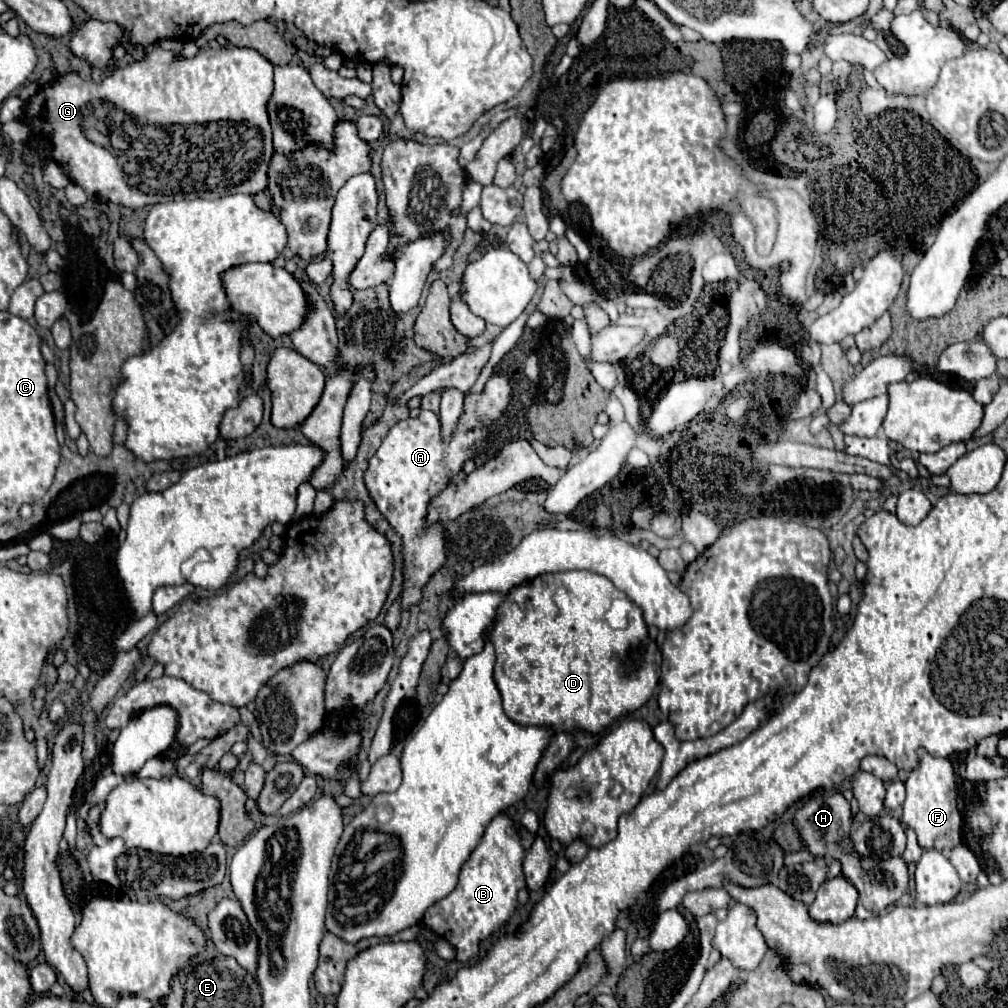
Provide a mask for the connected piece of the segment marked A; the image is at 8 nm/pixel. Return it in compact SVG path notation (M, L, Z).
M490 376L490 380L486 382L484 390L478 392L478 394L470 394L466 396L464 400L464 412L460 416L460 424L458 424L458 430L454 432L452 440L450 442L442 442L440 440L440 420L434 412L430 410L424 410L420 412L418 418L408 418L408 420L402 420L398 422L390 432L388 436L384 438L382 446L378 448L378 452L372 456L370 460L370 466L366 470L366 486L370 490L370 496L374 498L378 510L390 520L390 524L396 528L396 532L402 536L402 542L404 542L404 590L402 590L402 610L408 610L412 604L418 604L420 598L422 598L422 584L426 584L426 580L438 570L442 568L442 548L444 548L444 528L442 524L432 524L432 526L426 526L426 508L428 508L428 502L438 494L442 492L448 484L452 484L454 480L458 480L458 472L462 470L464 462L468 458L474 458L484 446L484 436L488 434L490 426L496 422L496 418L500 418L500 414L506 410L510 402L510 384L508 384L508 378L506 376Z

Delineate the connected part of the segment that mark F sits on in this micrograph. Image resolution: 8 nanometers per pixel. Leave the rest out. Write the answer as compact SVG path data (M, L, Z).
M924 748L916 750L918 766L910 770L904 786L906 786L906 800L904 800L904 822L906 826L914 828L918 836L918 844L926 848L938 848L940 852L948 852L962 842L960 826L962 816L958 812L957 777L948 758L934 758Z

